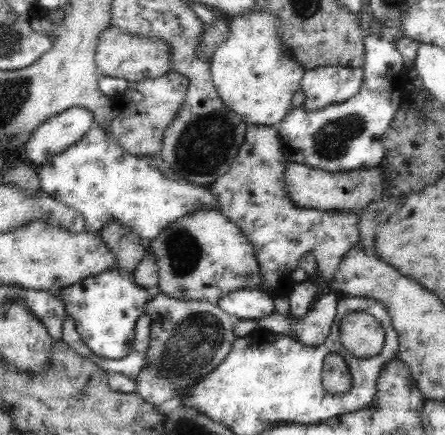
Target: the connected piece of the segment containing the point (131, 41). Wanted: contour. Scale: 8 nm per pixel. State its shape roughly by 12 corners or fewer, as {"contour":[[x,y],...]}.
{"contour":[[107,26],[99,36],[99,76],[129,82],[172,68],[168,41]]}

